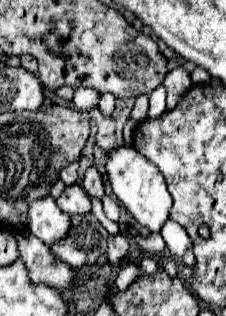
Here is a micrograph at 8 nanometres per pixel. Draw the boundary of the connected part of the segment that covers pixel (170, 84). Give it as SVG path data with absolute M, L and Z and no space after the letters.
M176 66L174 70L170 70L166 74L164 86L168 90L168 104L166 104L166 108L172 110L172 108L176 108L178 100L182 98L182 94L192 86L192 80L190 80L190 74L182 66Z

